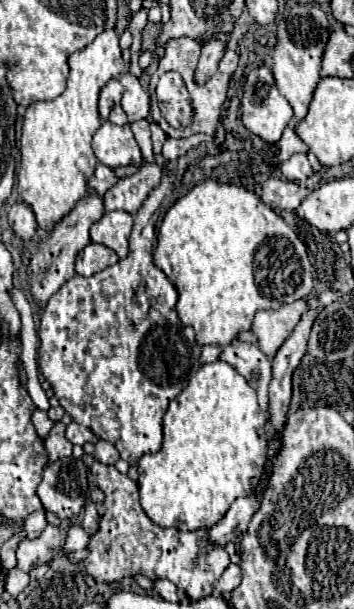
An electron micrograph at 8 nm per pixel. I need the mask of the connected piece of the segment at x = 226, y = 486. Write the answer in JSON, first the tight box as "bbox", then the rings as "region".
{"bbox":[138,362,268,530],"region":[[[226,362],[204,364],[164,414],[164,442],[158,454],[146,454],[138,462],[140,504],[160,528],[200,530],[218,524],[238,496],[248,496],[266,466],[268,442],[264,438],[266,416],[258,406],[256,392]]]}

